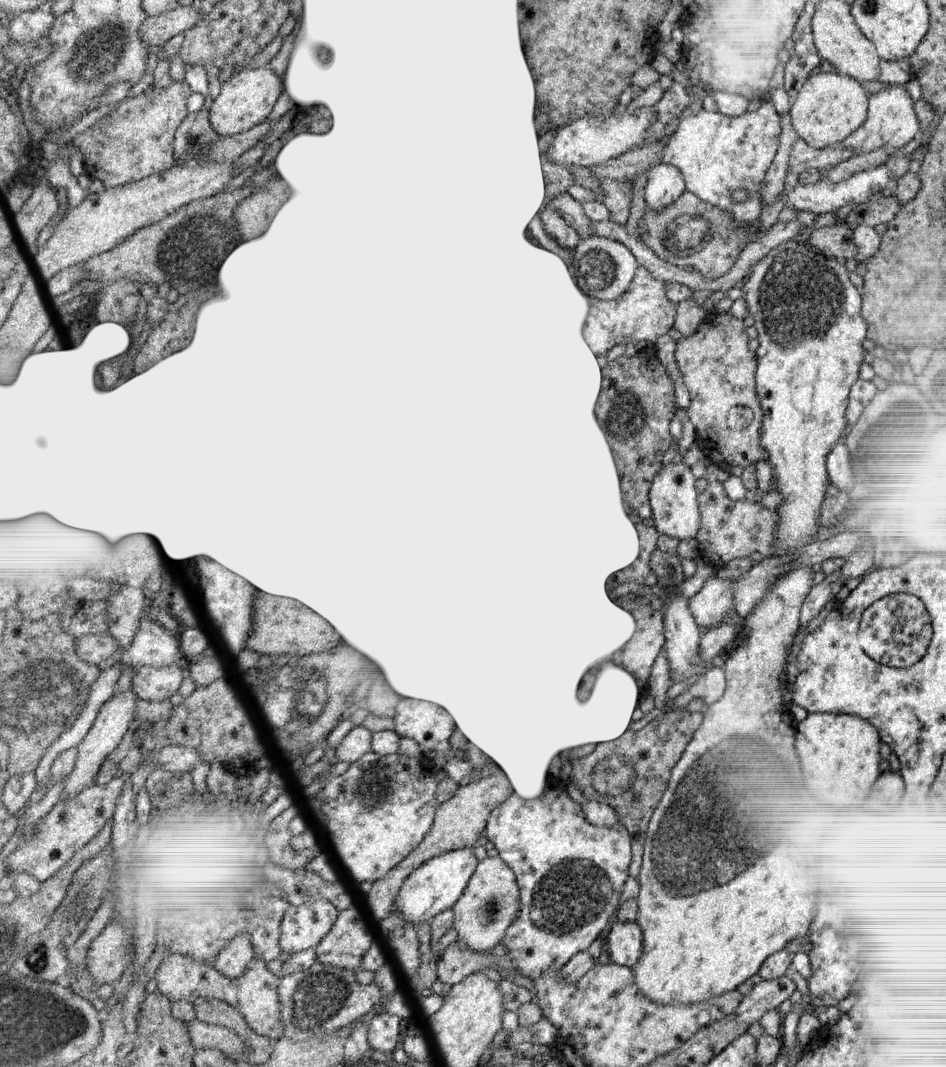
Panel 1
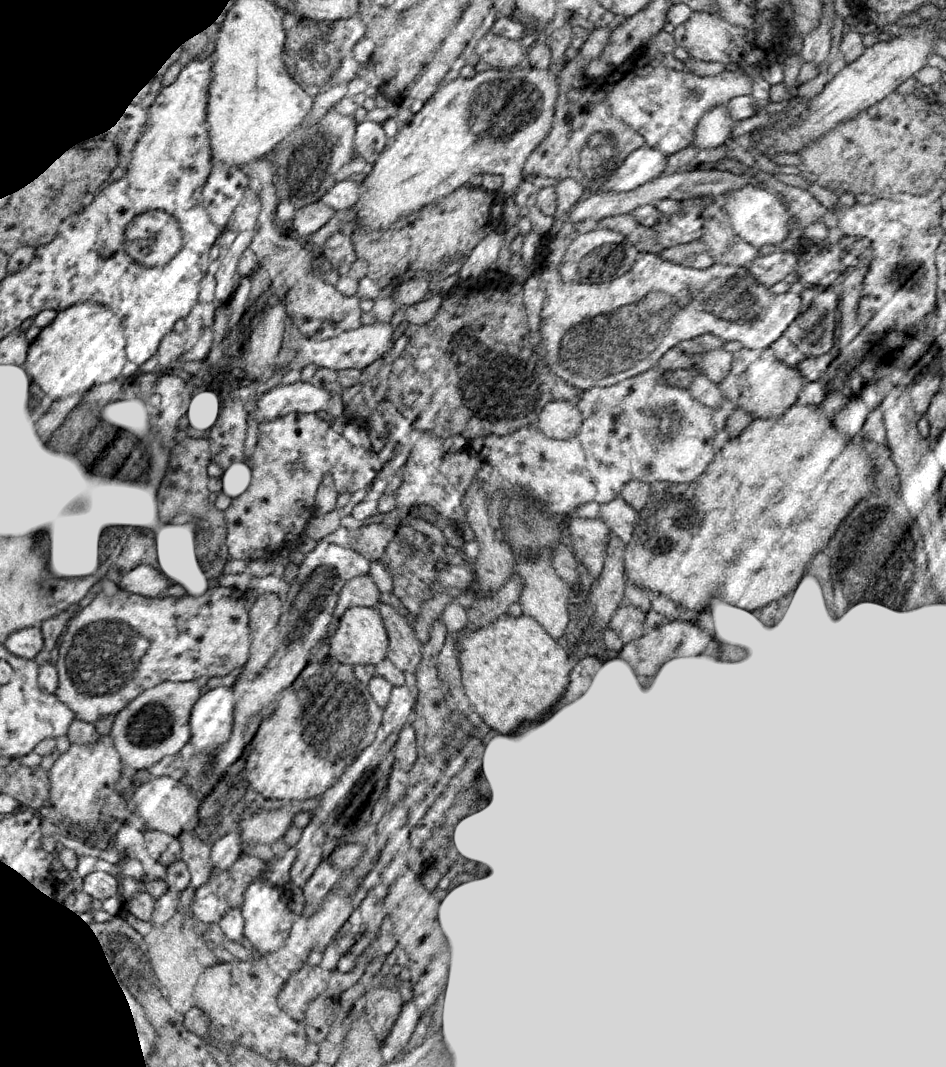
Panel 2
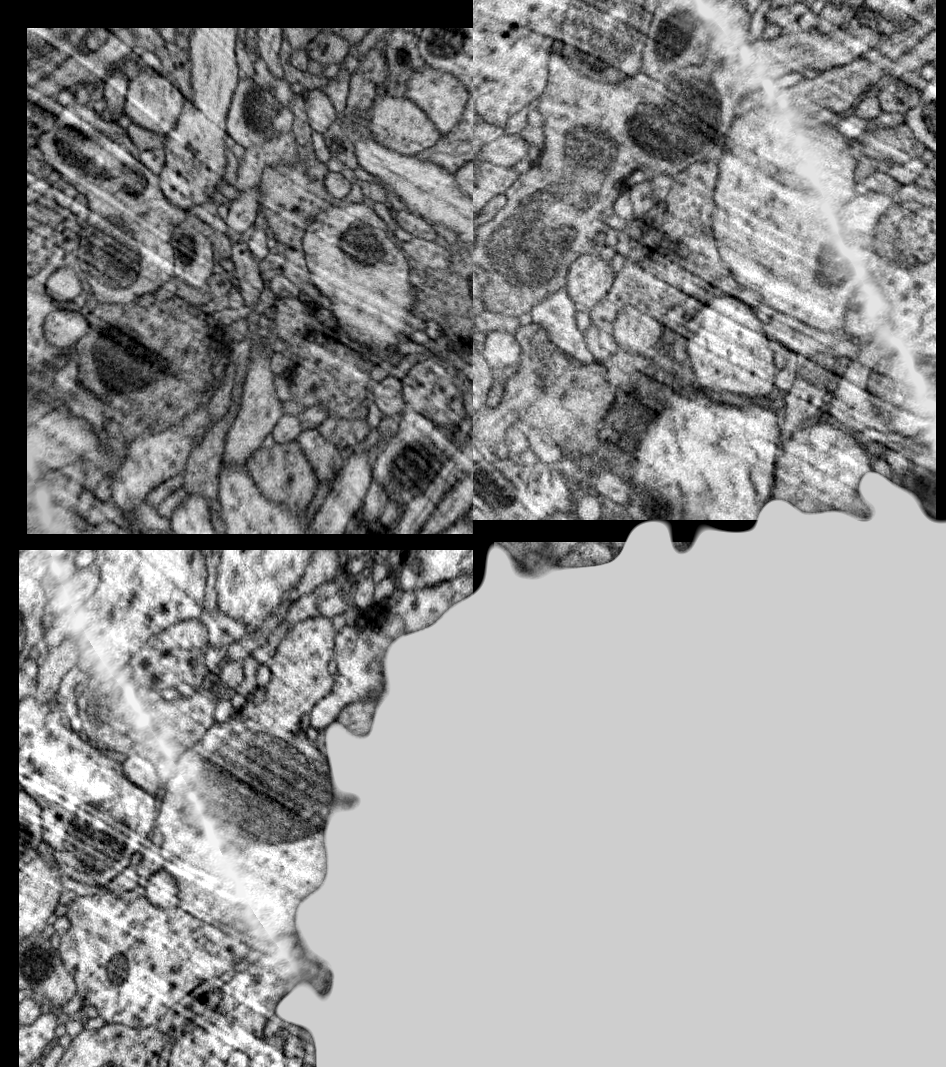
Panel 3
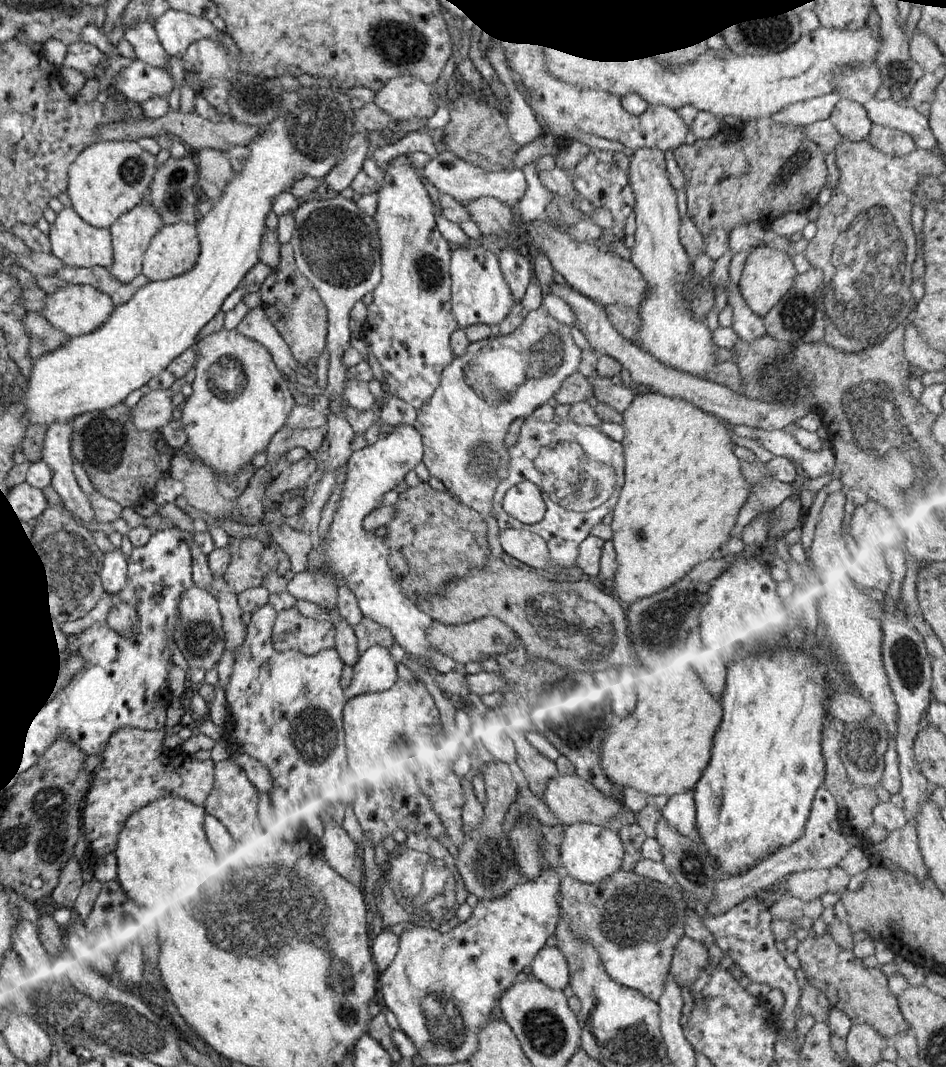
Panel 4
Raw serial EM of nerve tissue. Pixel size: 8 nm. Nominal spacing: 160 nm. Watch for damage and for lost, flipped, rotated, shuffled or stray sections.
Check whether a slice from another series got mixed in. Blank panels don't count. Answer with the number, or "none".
none

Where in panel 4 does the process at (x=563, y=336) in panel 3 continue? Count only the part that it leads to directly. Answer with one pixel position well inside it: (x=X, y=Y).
(x=929, y=537)

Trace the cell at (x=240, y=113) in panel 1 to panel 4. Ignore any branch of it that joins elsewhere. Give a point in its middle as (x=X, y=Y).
(x=766, y=278)

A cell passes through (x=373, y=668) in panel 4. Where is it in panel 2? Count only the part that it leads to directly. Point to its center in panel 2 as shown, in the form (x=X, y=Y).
(x=274, y=404)

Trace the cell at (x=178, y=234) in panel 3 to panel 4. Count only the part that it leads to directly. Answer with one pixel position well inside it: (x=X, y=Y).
(x=351, y=553)

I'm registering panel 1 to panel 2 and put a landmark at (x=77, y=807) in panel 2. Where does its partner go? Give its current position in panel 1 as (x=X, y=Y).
(x=465, y=1029)

